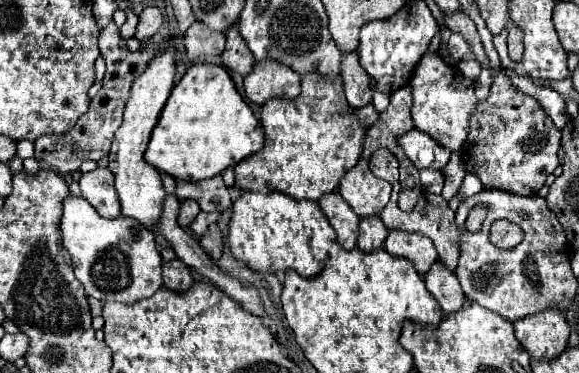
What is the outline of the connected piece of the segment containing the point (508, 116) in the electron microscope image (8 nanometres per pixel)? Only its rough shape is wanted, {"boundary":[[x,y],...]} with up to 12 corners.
{"boundary":[[492,75],[460,149],[484,189],[536,195],[560,131],[536,99]]}

